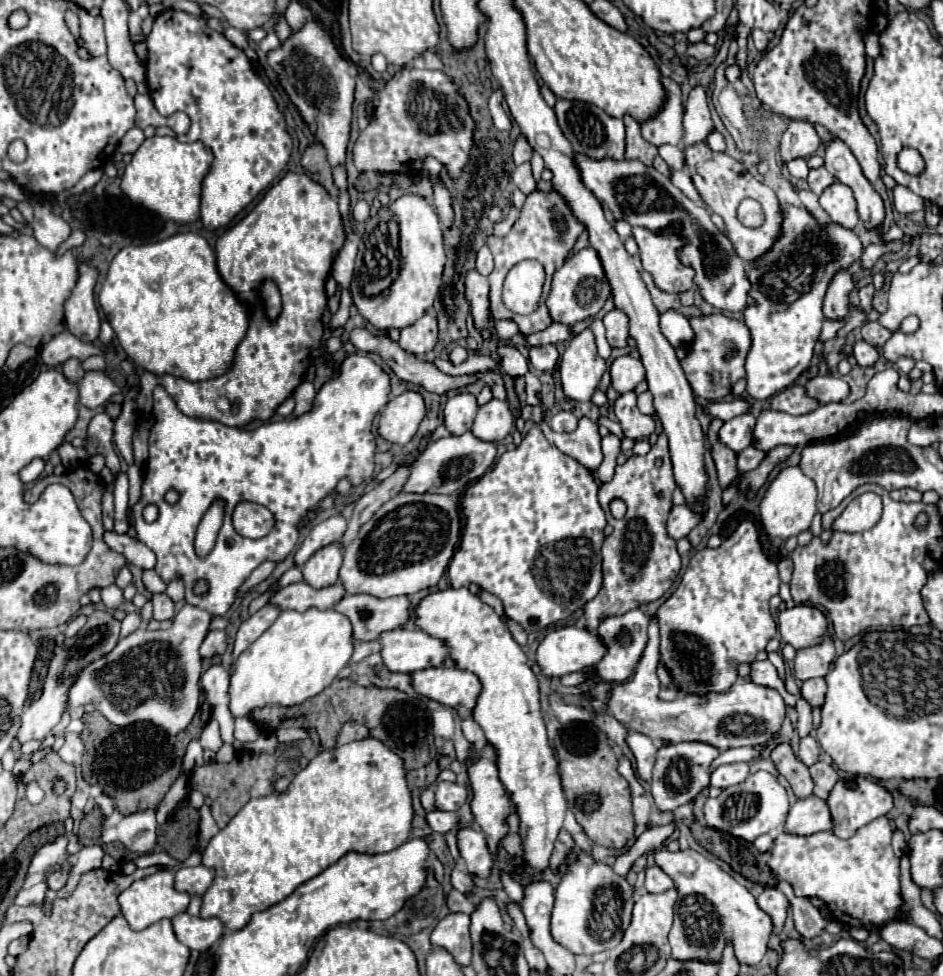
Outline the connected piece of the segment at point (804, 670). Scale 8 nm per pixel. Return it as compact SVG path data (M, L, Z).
M826 635L820 645L812 645L800 649L794 659L794 677L798 681L806 681L812 677L826 677L832 661L834 661L834 643Z

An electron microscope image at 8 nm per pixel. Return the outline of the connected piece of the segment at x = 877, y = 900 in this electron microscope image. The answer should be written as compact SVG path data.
M886 817L864 825L852 839L838 839L830 831L808 837L780 833L768 865L778 879L792 885L794 895L820 897L836 921L872 931L896 919L904 905L900 895L900 859L894 855L890 839L892 827Z

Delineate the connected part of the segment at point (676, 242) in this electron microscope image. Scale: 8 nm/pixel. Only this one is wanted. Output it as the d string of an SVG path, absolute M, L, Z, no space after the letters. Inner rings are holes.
M634 227L634 239L640 247L640 261L644 269L654 277L654 283L658 289L670 291L670 293L684 293L688 289L694 289L694 269L686 267L678 259L678 251L686 245L686 239L682 239L678 227L670 227L660 233L646 231L646 227Z

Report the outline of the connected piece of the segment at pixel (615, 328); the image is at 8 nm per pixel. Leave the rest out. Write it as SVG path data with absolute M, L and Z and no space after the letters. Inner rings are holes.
M610 311L606 317L604 317L604 325L606 325L606 337L608 337L608 343L612 347L626 347L628 343L628 319L626 319L626 313L624 311Z

